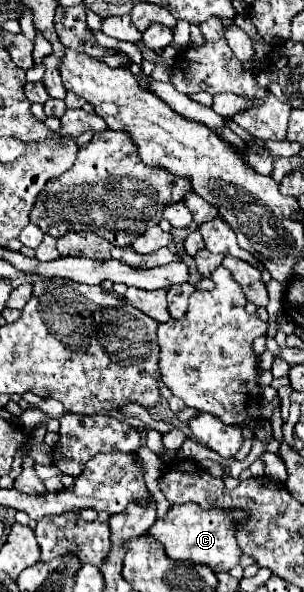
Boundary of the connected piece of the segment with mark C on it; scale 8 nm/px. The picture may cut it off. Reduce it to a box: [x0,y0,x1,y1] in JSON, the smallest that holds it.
[147,503,249,573]

